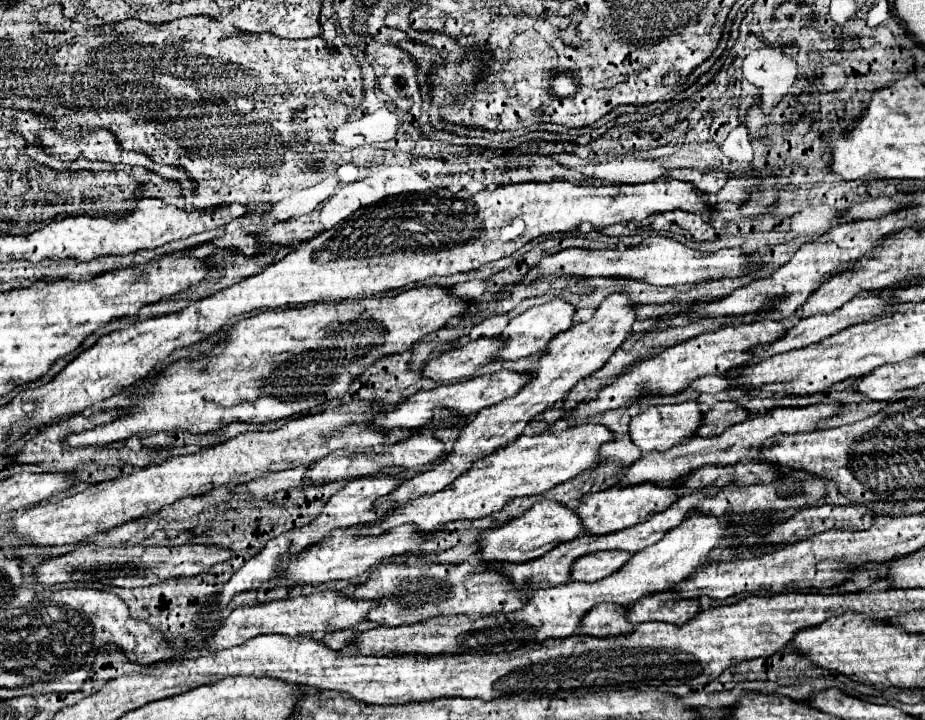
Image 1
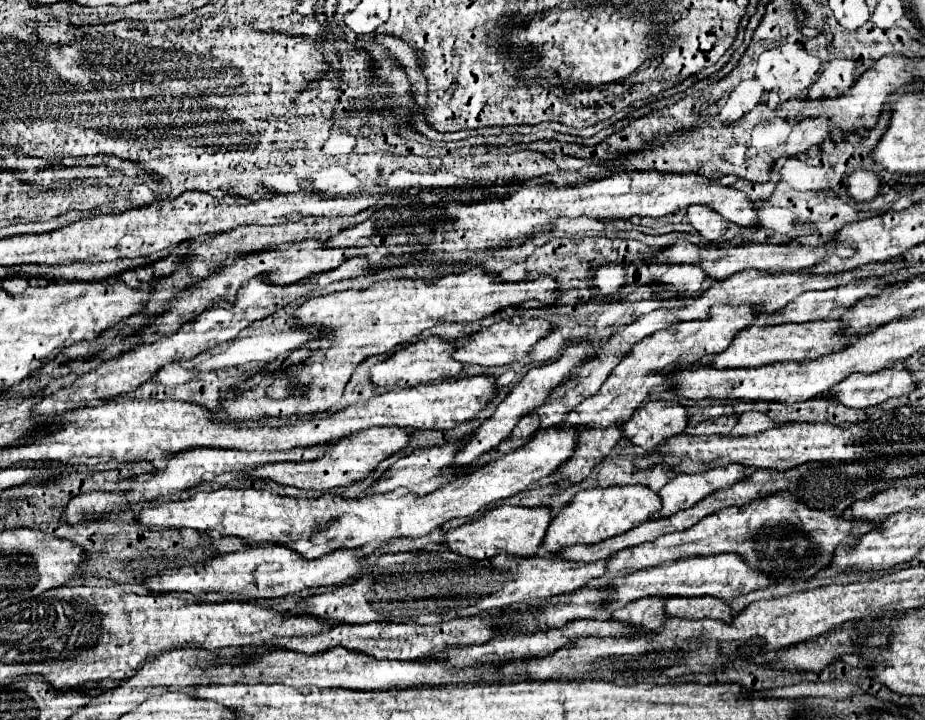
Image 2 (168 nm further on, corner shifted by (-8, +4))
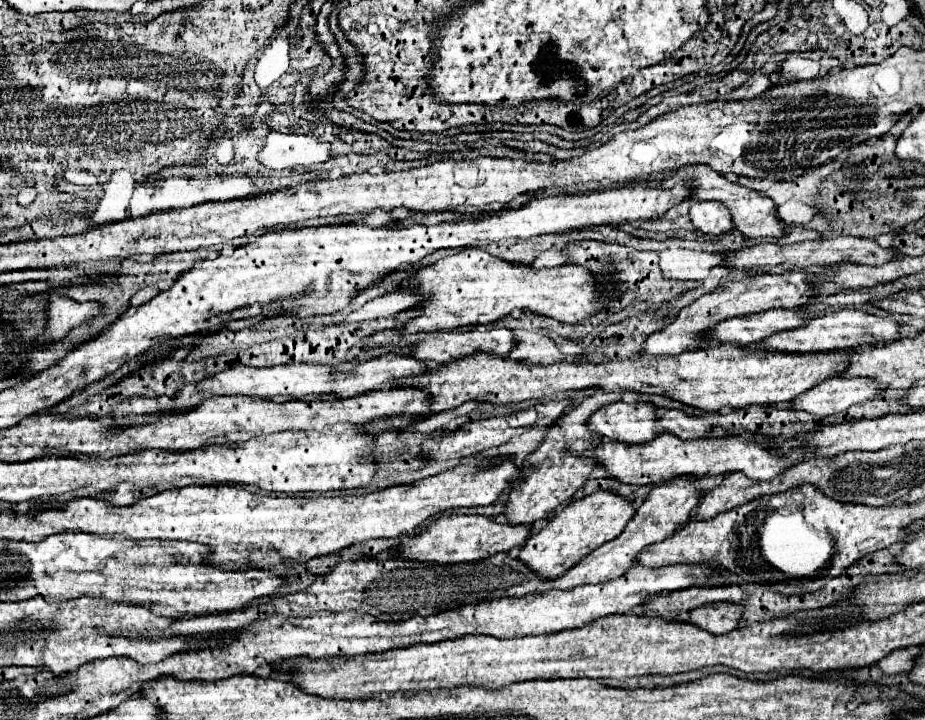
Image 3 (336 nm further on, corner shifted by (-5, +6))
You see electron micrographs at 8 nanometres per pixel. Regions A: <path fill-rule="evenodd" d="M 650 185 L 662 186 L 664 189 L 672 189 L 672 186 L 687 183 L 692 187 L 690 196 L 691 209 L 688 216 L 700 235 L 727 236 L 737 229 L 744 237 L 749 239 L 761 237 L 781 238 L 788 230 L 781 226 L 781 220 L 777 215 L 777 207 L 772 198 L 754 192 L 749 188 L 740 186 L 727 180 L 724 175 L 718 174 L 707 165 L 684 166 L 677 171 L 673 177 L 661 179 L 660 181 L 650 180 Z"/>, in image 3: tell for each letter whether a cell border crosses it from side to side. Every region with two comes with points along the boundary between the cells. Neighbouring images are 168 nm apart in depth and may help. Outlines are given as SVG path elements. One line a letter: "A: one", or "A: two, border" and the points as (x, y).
A: two, border (693, 201), (719, 201), (728, 210), (734, 228)

